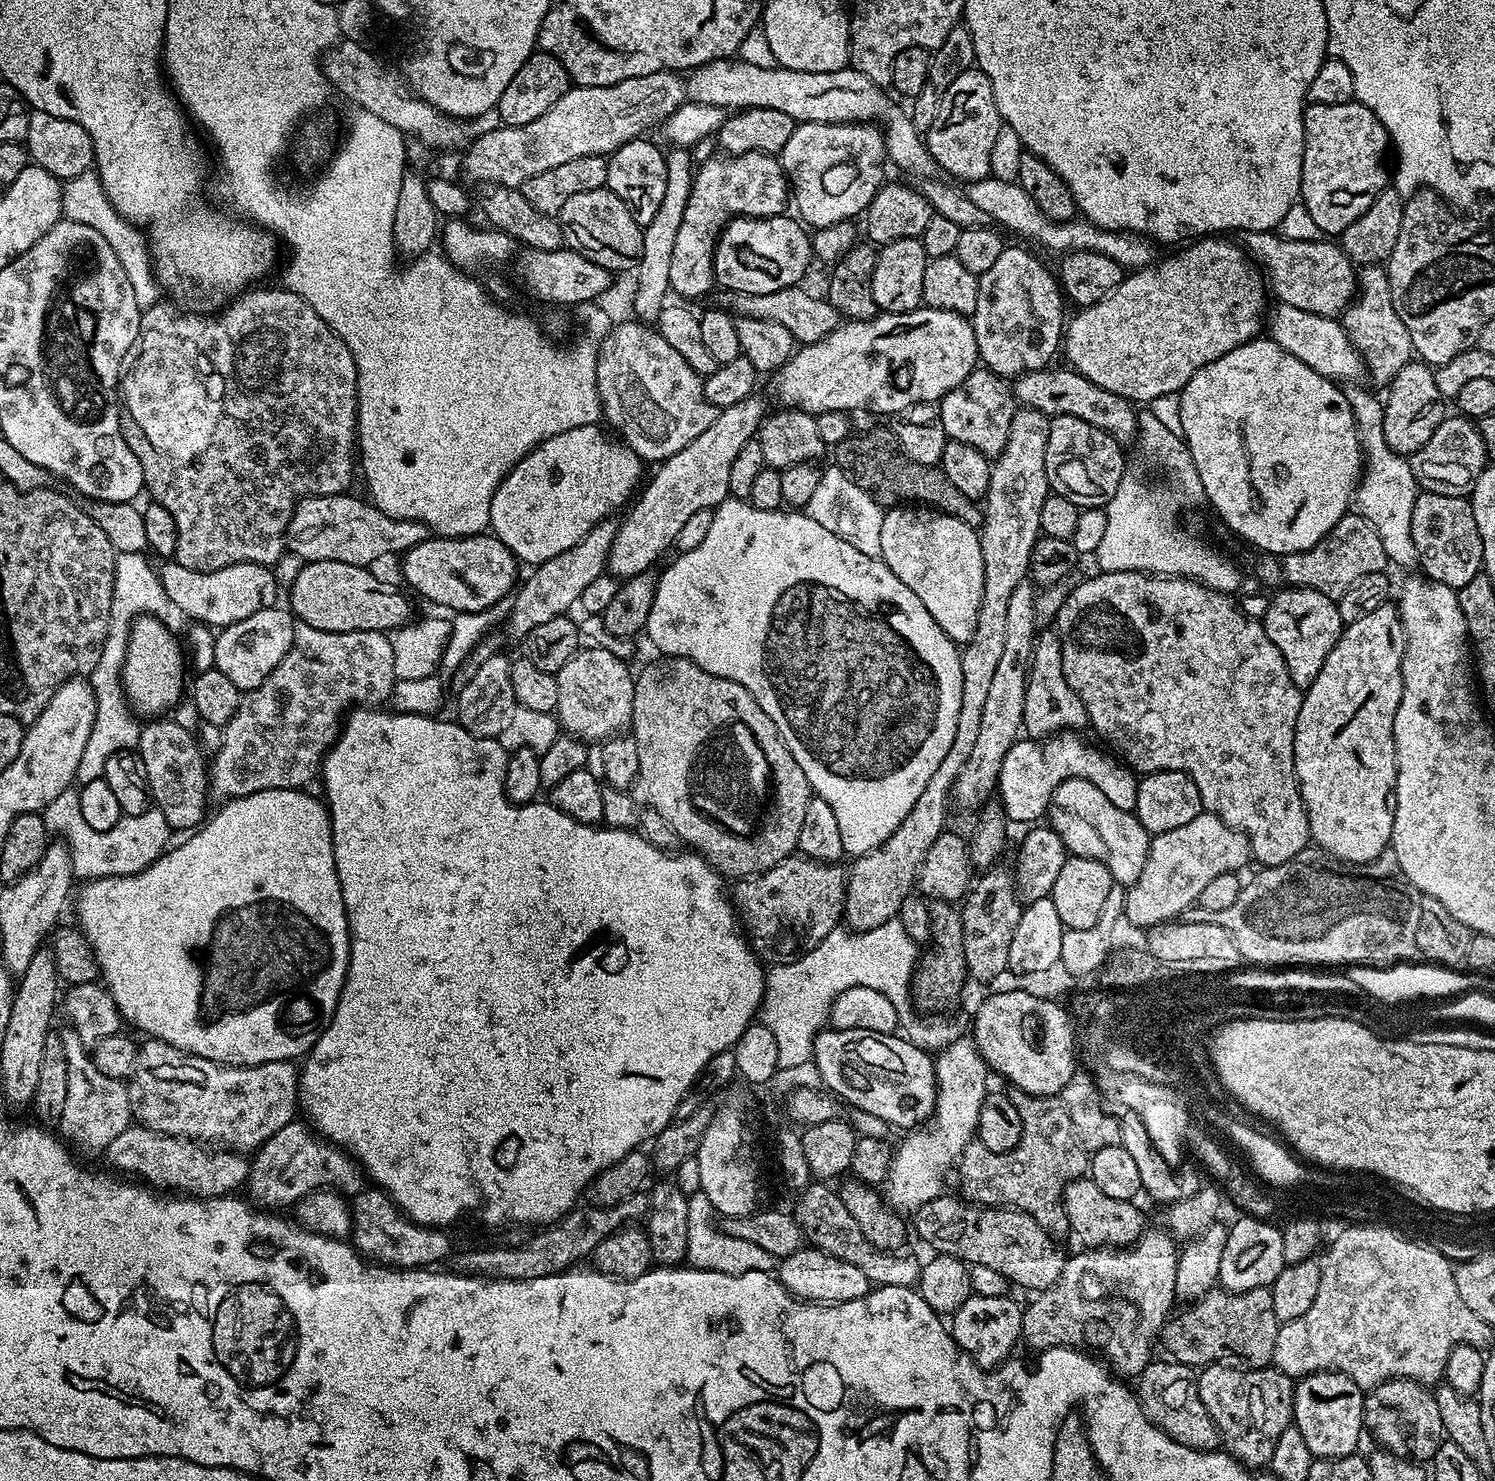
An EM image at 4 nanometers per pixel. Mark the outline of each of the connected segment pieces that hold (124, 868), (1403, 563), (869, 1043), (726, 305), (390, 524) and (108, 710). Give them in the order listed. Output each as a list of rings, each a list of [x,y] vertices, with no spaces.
[[[69,790],[58,794],[58,798],[50,802],[50,806],[44,809],[42,815],[49,833],[56,835],[57,832],[58,835],[64,836],[60,838],[72,856],[72,875],[84,882],[107,876],[129,876],[140,872],[156,861],[170,844],[168,823],[155,806],[149,806],[137,816],[121,815],[118,826],[99,832],[86,826],[86,821],[82,818],[79,795]]]
[[[1348,382],[1343,385],[1346,402],[1354,414],[1356,434],[1364,453],[1364,466],[1354,497],[1355,515],[1366,518],[1384,543],[1389,561],[1400,568],[1415,569],[1420,563],[1418,550],[1414,550],[1414,538],[1410,534],[1410,517],[1414,515],[1414,502],[1418,495],[1416,479],[1412,473],[1412,461],[1407,456],[1400,456],[1390,446],[1386,446],[1386,433],[1382,430],[1384,400],[1374,393],[1367,392],[1363,383]]]
[[[829,1027],[816,1035],[811,1061],[817,1066],[821,1085],[833,1096],[845,1105],[862,1110],[866,1114],[874,1114],[874,1118],[882,1118],[893,1129],[915,1129],[923,1125],[936,1110],[936,1065],[933,1057],[914,1046],[903,1035]]]
[[[793,286],[774,290],[770,294],[746,294],[745,292],[729,292],[727,290],[719,293],[719,307],[735,314],[737,317],[762,318],[762,322],[778,322],[790,330],[793,341],[801,345],[813,344],[822,338],[826,338],[842,323],[842,317],[836,307],[827,298],[820,300],[811,296],[804,286]]]
[[[341,494],[339,496],[307,496],[305,500],[297,504],[292,512],[286,533],[287,551],[298,554],[306,562],[317,560],[318,562],[350,562],[350,566],[362,566],[367,568],[375,565],[375,560],[383,556],[392,556],[409,552],[414,546],[418,546],[423,540],[429,539],[430,529],[427,524],[417,520],[399,520],[390,518],[382,510],[378,510],[375,504],[367,499],[359,500],[353,494]]]
[[[117,553],[115,560],[114,592],[111,595],[111,622],[106,642],[103,643],[101,657],[89,673],[88,681],[95,691],[96,712],[94,726],[82,750],[78,762],[75,781],[81,785],[101,780],[104,777],[106,761],[112,754],[135,749],[140,741],[141,725],[136,722],[131,705],[124,694],[123,668],[125,652],[128,649],[128,636],[132,622],[140,615],[153,615],[157,620],[172,626],[175,620],[183,619],[177,604],[165,592],[157,571],[148,564],[143,553]]]

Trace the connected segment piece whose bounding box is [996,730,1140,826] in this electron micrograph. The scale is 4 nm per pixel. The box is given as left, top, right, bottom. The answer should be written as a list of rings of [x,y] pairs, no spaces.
[[[1065,730],[1054,732],[1047,738],[1021,738],[1016,741],[1014,746],[1010,746],[1006,758],[1002,758],[1002,770],[996,782],[998,793],[1000,792],[1000,800],[1004,803],[1002,812],[1009,821],[1021,820],[1024,826],[1039,821],[1036,819],[1039,816],[1041,819],[1052,803],[1054,790],[1058,790],[1058,786],[1062,786],[1062,782],[1075,779],[1085,780],[1094,786],[1098,786],[1098,790],[1102,790],[1102,794],[1106,794],[1106,798],[1110,798],[1110,803],[1118,806],[1118,810],[1135,813],[1136,803],[1138,802],[1138,786],[1140,785],[1137,773],[1129,768],[1127,764],[1118,762],[1117,757],[1107,751],[1104,751],[1104,753],[1099,752],[1096,748],[1087,748],[1080,736],[1083,735],[1079,731]]]

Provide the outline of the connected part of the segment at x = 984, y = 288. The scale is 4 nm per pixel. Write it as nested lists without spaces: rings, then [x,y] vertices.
[[[1005,246],[1002,254],[978,277],[980,293],[976,313],[970,317],[972,329],[978,342],[980,360],[983,367],[989,368],[994,374],[1005,378],[1024,376],[1027,372],[1037,372],[1049,367],[1052,360],[1062,348],[1062,337],[1066,331],[1066,315],[1064,316],[1065,297],[1058,283],[1057,277],[1035,256],[1024,248]]]

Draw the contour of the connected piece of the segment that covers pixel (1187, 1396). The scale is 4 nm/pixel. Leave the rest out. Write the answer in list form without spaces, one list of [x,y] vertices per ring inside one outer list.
[[[1171,1358],[1153,1359],[1144,1367],[1138,1377],[1138,1395],[1144,1413],[1174,1442],[1182,1442],[1182,1446],[1190,1446],[1194,1450],[1214,1452],[1221,1447],[1220,1431],[1212,1421],[1212,1415],[1202,1406],[1202,1398],[1196,1385],[1197,1373],[1189,1365],[1177,1364]]]

